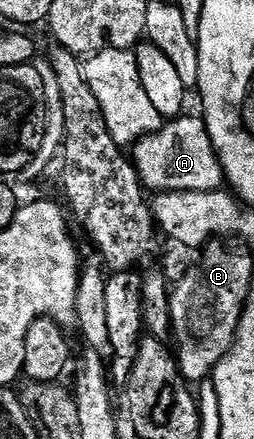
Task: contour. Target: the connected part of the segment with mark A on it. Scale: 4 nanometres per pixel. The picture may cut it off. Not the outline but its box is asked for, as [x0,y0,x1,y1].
[131,114,223,193]

